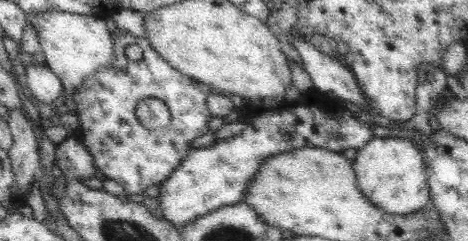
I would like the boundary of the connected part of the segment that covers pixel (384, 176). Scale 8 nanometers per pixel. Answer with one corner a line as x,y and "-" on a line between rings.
373,137
352,161
356,184
359,191
379,210
389,215
405,215
427,206
430,202
430,189
427,183
423,152
415,141
400,137

